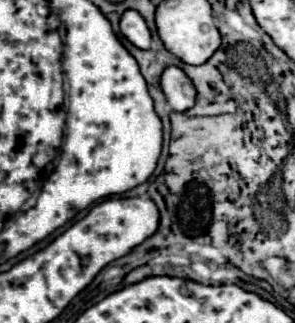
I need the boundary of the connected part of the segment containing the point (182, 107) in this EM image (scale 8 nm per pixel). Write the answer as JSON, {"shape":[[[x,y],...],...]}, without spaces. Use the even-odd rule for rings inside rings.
{"shape":[[[177,66],[165,68],[161,76],[161,88],[163,88],[163,94],[167,96],[169,106],[175,112],[187,112],[189,108],[193,108],[197,92],[181,68]]]}

